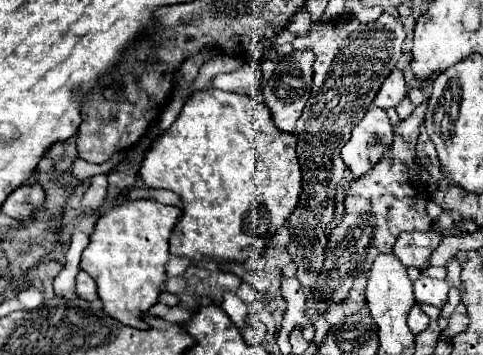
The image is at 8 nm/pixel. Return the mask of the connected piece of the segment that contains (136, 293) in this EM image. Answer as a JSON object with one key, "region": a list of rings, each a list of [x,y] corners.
{"region":[[[150,199],[122,203],[100,215],[90,237],[90,245],[82,253],[80,267],[96,281],[104,311],[116,321],[138,329],[148,329],[142,315],[156,305],[160,285],[166,281],[168,239],[180,215],[180,207],[162,205]]]}

